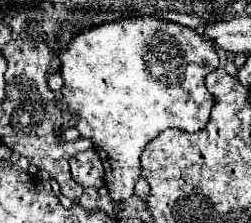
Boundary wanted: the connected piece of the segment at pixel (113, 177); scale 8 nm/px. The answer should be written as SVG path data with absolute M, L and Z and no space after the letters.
M120 17L120 21L110 21L108 25L84 29L84 33L78 33L58 57L66 81L62 87L64 99L72 113L80 115L76 123L80 137L92 139L100 159L106 161L106 187L114 203L128 201L134 195L134 183L140 177L140 153L154 137L170 127L194 133L208 125L216 97L206 91L204 77L216 69L218 55L214 43L208 43L208 37L194 29L156 17Z

